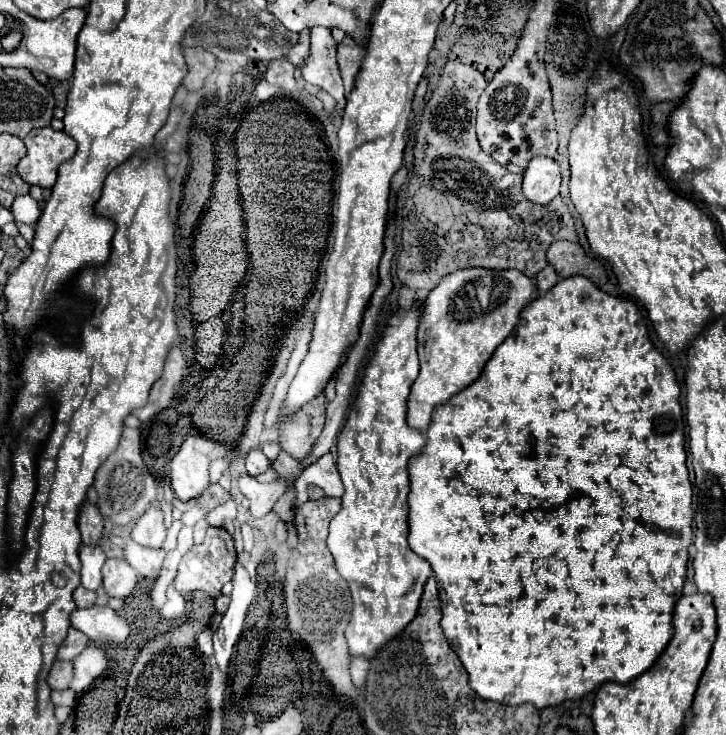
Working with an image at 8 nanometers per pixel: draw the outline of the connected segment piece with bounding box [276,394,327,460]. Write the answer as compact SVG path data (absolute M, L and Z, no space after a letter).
M324 394L315 396L309 400L303 408L295 410L293 414L281 414L277 422L276 439L281 448L291 454L295 460L301 460L309 454L313 442L323 430L325 424L325 400Z

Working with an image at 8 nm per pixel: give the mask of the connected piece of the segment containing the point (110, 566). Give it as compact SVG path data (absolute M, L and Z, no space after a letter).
M109 558L103 564L103 588L109 596L129 596L137 584L135 570L121 558Z

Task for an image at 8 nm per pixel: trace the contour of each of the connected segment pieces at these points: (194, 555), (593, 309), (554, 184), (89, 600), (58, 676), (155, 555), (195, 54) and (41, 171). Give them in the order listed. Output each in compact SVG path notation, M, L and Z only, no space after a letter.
M209 528L205 542L199 546L193 546L183 556L175 578L175 590L181 594L203 590L211 598L217 598L221 594L223 584L233 578L233 566L235 566L235 546L233 546L231 534L225 528Z
M571 276L571 278L565 278L565 280L557 282L555 288L551 288L545 296L533 300L527 308L523 308L521 318L519 318L517 326L513 328L511 336L493 352L491 360L487 362L481 376L473 384L463 388L459 394L455 394L445 404L435 406L435 412L431 416L431 422L429 422L429 428L427 428L427 434L425 434L427 442L425 442L423 450L409 460L409 480L411 480L411 492L409 492L409 546L415 554L425 558L431 564L433 572L435 572L435 580L437 580L439 594L441 594L441 610L443 610L441 628L443 628L451 648L457 652L459 660L463 662L463 666L469 674L471 688L475 688L475 692L481 698L495 700L495 702L501 702L501 704L511 704L511 706L519 706L523 702L531 702L537 708L557 706L565 700L577 700L577 698L593 692L603 682L621 682L621 684L631 682L635 676L639 676L647 668L651 668L651 664L657 660L659 652L663 652L663 648L669 644L669 640L673 636L673 626L671 626L673 606L679 600L679 596L683 594L683 584L685 584L685 574L687 574L687 560L689 560L687 548L689 548L691 538L693 538L693 534L691 534L691 522L693 522L691 482L689 482L689 470L685 466L685 460L687 460L687 456L685 456L685 432L683 432L685 428L683 428L683 410L681 410L681 404L679 404L679 394L681 394L681 390L679 390L679 384L675 380L673 366L651 344L649 330L647 330L647 324L643 320L643 314L641 314L637 302L629 300L629 298L623 298L623 296L611 296L611 294L599 290L585 276Z
M535 156L523 172L523 194L535 204L549 204L559 196L561 174L559 164L547 156Z
M77 586L75 592L73 592L73 598L75 598L75 604L79 608L85 608L85 606L93 606L95 604L95 592L93 590L87 590L83 586Z
M55 660L53 668L47 674L47 684L53 690L63 690L63 688L69 688L69 682L71 682L71 664L63 664Z
M133 540L123 546L123 558L145 578L157 578L165 560L163 548L145 548Z
M187 48L185 62L187 62L189 72L183 78L183 86L189 92L197 92L203 88L207 74L215 68L215 56L211 52L207 52L205 48Z
M51 126L37 128L27 134L23 142L27 154L19 160L17 172L27 184L41 188L51 188L55 184L59 164L69 160L77 150L77 144L69 134L53 130Z

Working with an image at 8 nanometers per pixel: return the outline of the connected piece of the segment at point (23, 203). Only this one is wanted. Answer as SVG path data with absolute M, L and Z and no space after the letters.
M17 196L11 206L11 212L17 222L37 222L41 214L39 204L31 196Z

